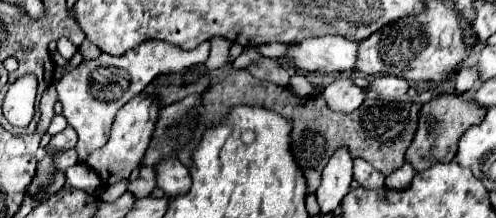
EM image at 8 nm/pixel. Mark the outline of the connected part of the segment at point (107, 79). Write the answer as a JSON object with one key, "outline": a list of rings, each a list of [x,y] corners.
{"outline":[[[149,40],[125,52],[123,56],[111,56],[103,52],[99,58],[83,60],[77,68],[65,72],[61,80],[55,84],[55,88],[63,104],[63,116],[67,118],[69,126],[73,126],[79,134],[79,142],[75,146],[79,162],[85,162],[93,150],[105,146],[117,110],[125,106],[135,94],[139,94],[155,76],[177,72],[185,66],[205,62],[207,58],[209,58],[209,42],[203,42],[193,50],[183,50],[163,40]]]}

